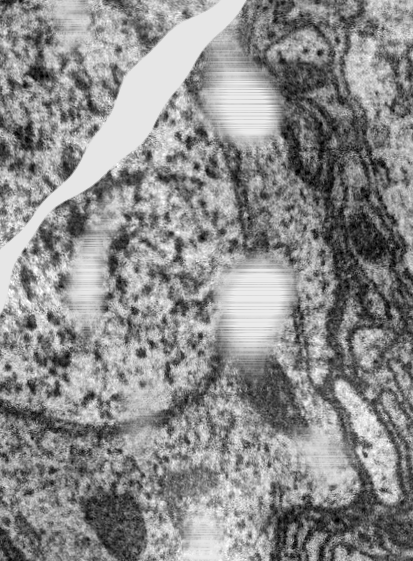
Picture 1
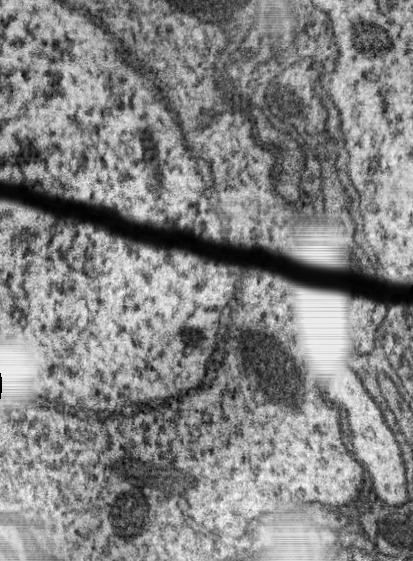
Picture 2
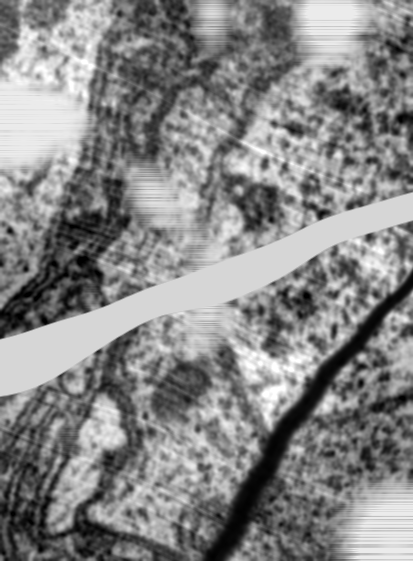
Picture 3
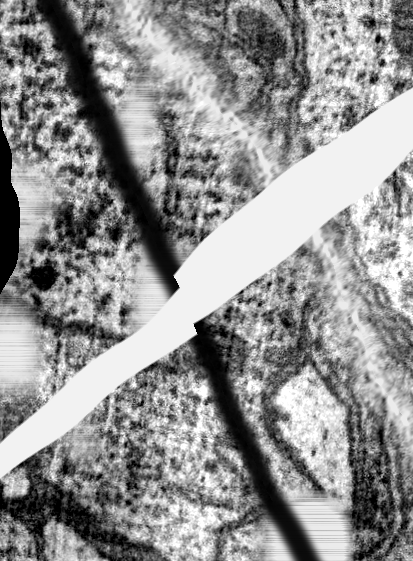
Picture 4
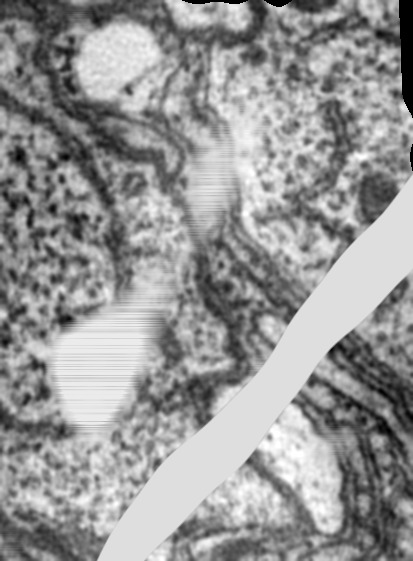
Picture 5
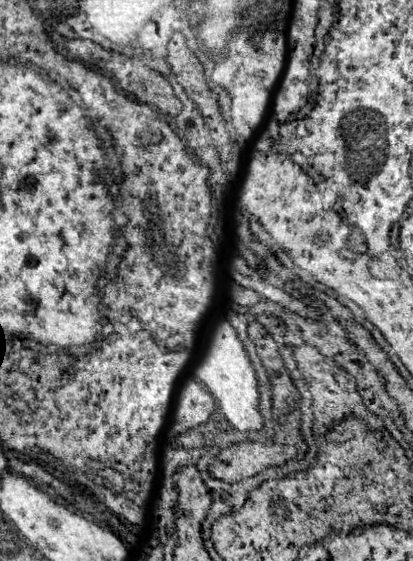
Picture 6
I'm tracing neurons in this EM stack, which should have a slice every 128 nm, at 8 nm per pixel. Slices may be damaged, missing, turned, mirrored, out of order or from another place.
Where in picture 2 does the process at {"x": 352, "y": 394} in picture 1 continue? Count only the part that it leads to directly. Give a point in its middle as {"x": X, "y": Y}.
{"x": 373, "y": 445}

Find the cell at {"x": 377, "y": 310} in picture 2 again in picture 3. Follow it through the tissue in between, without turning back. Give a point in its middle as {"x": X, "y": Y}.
{"x": 75, "y": 377}

